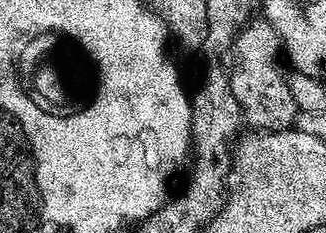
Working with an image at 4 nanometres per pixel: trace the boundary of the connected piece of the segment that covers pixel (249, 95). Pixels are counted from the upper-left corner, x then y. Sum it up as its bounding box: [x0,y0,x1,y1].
[230,20,297,131]

